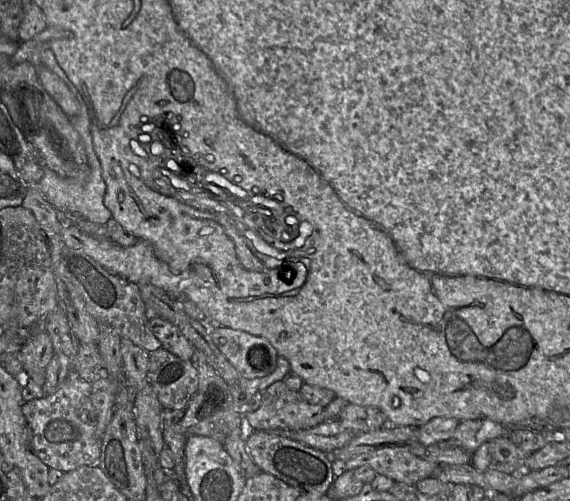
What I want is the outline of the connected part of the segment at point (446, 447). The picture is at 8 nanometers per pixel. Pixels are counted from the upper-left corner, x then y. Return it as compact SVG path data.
M451 441L439 442L430 446L414 442L409 445L409 449L414 455L439 465L466 465L471 463L473 455Z

